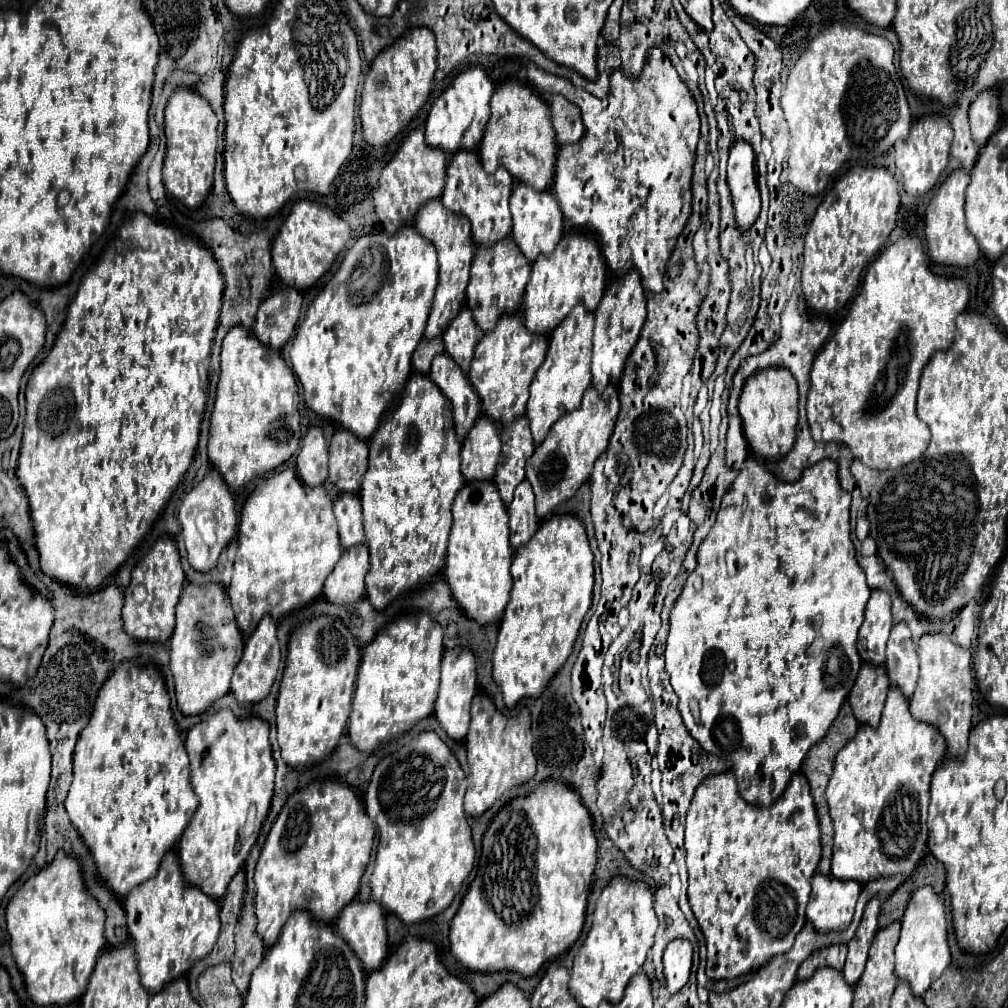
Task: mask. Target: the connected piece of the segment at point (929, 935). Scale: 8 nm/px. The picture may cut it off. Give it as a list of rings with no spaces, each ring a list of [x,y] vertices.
[[[923,886],[913,892],[901,922],[901,938],[895,948],[895,974],[897,978],[909,982],[913,996],[923,996],[925,990],[943,974],[949,962],[951,954],[947,946],[947,918],[943,900],[931,886]]]

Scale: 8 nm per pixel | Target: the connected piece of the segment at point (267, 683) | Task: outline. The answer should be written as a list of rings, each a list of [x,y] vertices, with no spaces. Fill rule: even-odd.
[[[263,618],[257,626],[257,630],[245,638],[245,652],[241,662],[237,664],[237,670],[231,680],[231,692],[237,698],[239,704],[257,704],[267,698],[271,692],[271,686],[275,682],[279,662],[281,662],[281,652],[279,652],[279,640],[277,640],[277,622],[273,618]]]

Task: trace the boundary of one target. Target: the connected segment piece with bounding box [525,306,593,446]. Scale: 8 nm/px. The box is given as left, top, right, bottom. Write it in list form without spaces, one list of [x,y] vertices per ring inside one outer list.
[[[575,306],[571,314],[551,332],[549,350],[545,362],[539,366],[533,384],[531,396],[527,402],[527,420],[535,444],[539,446],[551,426],[561,418],[561,414],[575,410],[581,404],[585,390],[591,386],[591,338],[593,338],[593,314],[583,306]]]

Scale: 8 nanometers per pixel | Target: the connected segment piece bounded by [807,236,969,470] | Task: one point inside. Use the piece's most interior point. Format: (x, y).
(904, 313)

